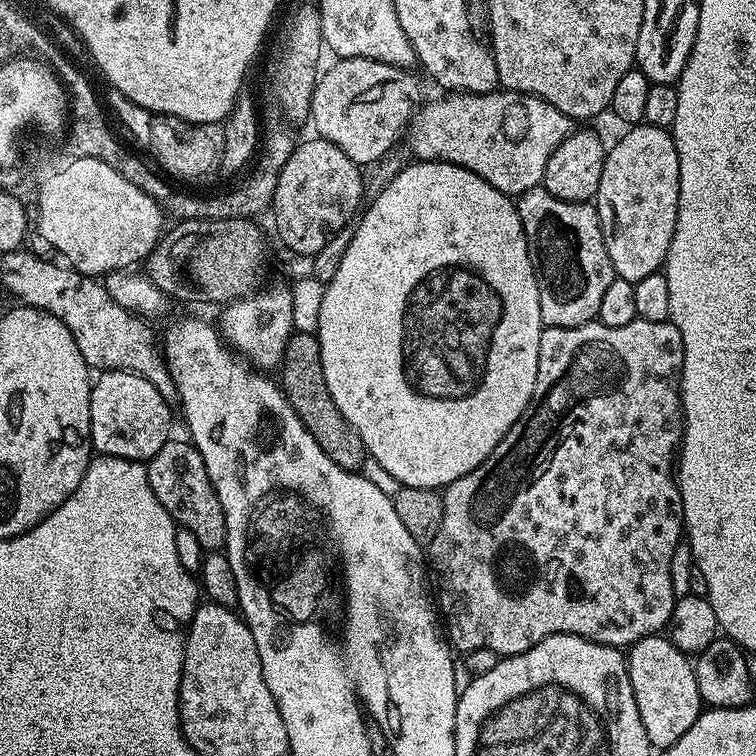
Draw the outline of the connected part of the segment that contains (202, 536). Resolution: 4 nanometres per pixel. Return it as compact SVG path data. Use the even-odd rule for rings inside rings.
M168 439L166 446L162 446L162 450L158 450L158 454L147 461L150 490L154 490L158 502L162 502L162 506L172 515L177 525L190 530L190 534L198 538L203 548L206 550L223 549L226 538L226 518L222 514L222 502L218 502L218 494L210 482L210 474L206 474L206 462L202 462L202 454L198 454L198 450L191 442L187 439L176 439Z

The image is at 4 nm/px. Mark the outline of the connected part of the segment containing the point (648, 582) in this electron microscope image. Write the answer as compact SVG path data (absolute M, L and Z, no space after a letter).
M638 318L627 326L613 328L593 322L577 328L545 327L541 331L538 378L526 410L522 410L518 422L510 426L502 442L494 446L491 454L473 472L443 489L442 526L438 526L438 534L426 548L431 567L432 564L436 567L445 590L456 595L444 596L441 600L439 597L438 604L446 621L447 639L457 653L494 650L500 658L517 656L558 634L581 636L624 650L642 638L663 633L669 627L678 599L672 585L670 562L684 532L684 507L674 471L680 438L684 435L684 414L680 406L683 357L682 334L678 326L668 320L646 322Z

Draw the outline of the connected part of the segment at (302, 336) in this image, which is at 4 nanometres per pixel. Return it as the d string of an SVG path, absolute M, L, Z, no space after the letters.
M293 331L286 342L284 357L278 369L278 383L284 389L284 397L292 404L292 409L302 418L302 426L314 434L314 442L338 462L348 472L363 469L366 459L364 443L359 434L342 418L342 410L334 406L334 398L330 398L330 390L326 386L326 374L322 374L322 350L320 339L313 333Z

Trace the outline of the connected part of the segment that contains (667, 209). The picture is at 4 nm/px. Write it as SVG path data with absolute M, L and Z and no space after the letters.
M641 122L629 127L625 132L628 133L613 148L611 145L607 149L602 166L602 182L598 182L594 203L596 213L600 215L606 250L610 254L610 262L614 266L617 277L636 284L642 278L646 278L646 274L661 271L664 267L664 259L668 257L678 218L680 171L678 150L669 129Z

